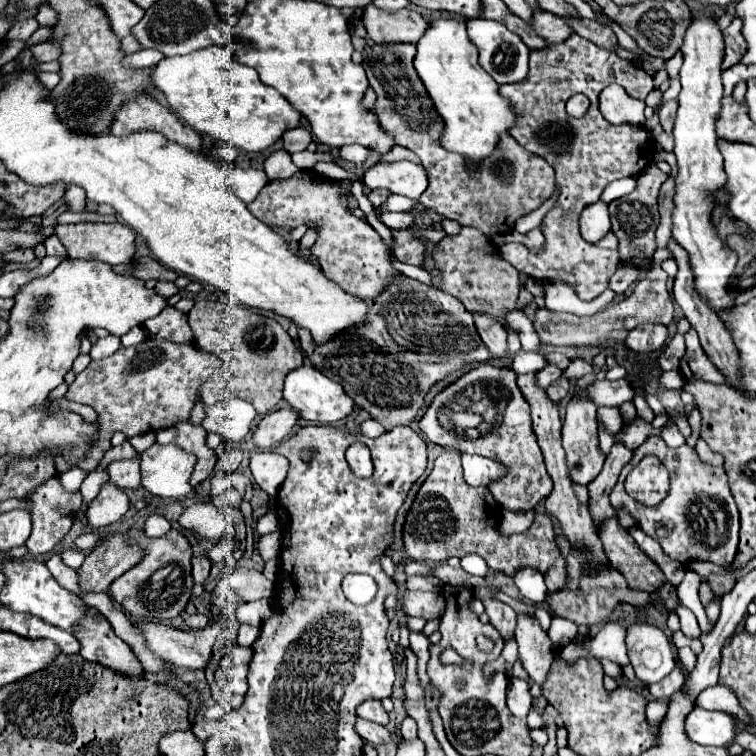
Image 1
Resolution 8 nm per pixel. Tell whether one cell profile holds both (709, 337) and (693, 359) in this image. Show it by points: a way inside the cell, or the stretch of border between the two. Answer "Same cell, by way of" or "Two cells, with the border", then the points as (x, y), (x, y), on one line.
Two cells, with the border (692, 328), (698, 333), (703, 351), (706, 351), (715, 367), (718, 367), (724, 376), (727, 376), (727, 383)

